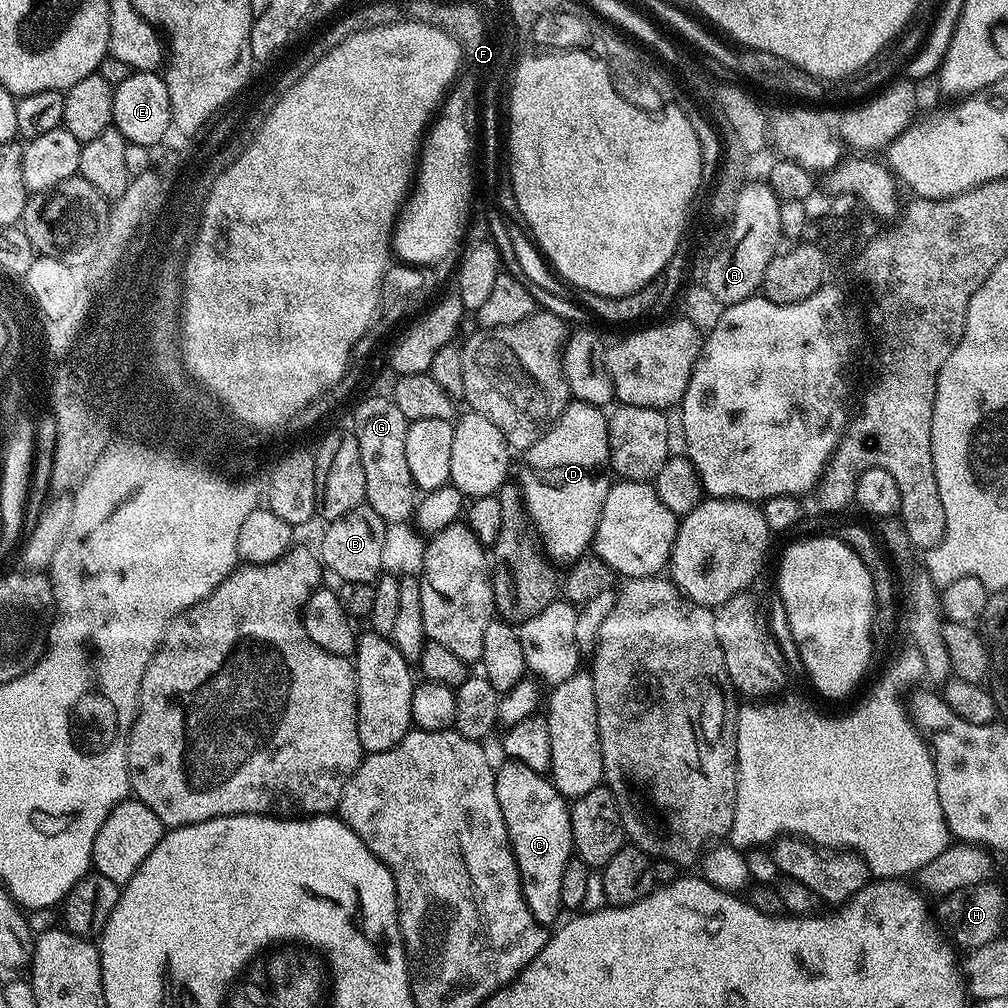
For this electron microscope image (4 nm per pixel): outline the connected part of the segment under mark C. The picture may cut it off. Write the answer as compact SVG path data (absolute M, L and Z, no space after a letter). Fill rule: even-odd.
M505 759L503 763L496 768L494 794L498 794L498 810L502 810L502 822L506 822L522 894L536 921L552 926L561 919L560 912L564 908L562 874L566 870L566 862L574 856L570 804L545 773L530 770L530 766L517 760Z

